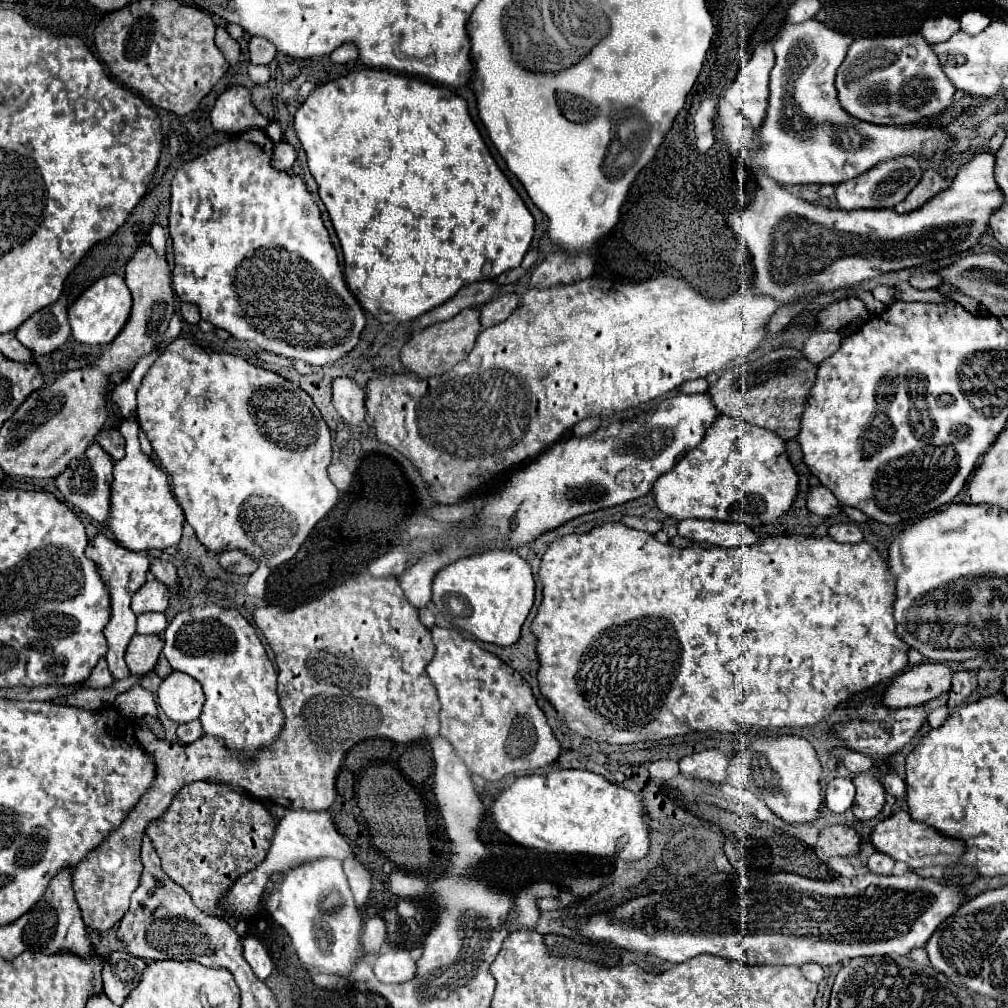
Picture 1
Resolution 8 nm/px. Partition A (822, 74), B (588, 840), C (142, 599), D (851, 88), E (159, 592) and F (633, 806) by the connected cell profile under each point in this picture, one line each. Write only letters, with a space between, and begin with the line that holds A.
A
B F
C E
D

